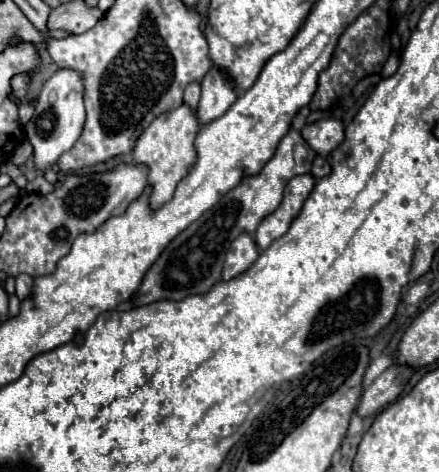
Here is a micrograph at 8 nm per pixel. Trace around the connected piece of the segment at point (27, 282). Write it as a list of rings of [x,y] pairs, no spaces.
[[[20,273],[16,277],[16,295],[18,295],[20,301],[30,293],[30,287],[32,287],[32,277],[26,275],[26,273]]]

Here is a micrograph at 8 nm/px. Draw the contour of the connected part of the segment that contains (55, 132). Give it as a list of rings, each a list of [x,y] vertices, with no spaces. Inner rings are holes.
[[[58,69],[42,87],[38,103],[36,103],[36,111],[30,119],[30,123],[26,123],[24,133],[26,137],[30,135],[30,143],[34,147],[34,163],[40,169],[48,169],[52,167],[58,157],[72,149],[72,145],[78,141],[82,127],[84,127],[84,77],[76,71],[76,69]]]

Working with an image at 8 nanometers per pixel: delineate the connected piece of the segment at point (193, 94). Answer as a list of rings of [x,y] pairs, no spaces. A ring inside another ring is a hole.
[[[192,81],[184,91],[184,103],[188,103],[192,109],[196,109],[198,101],[200,101],[200,83]]]

